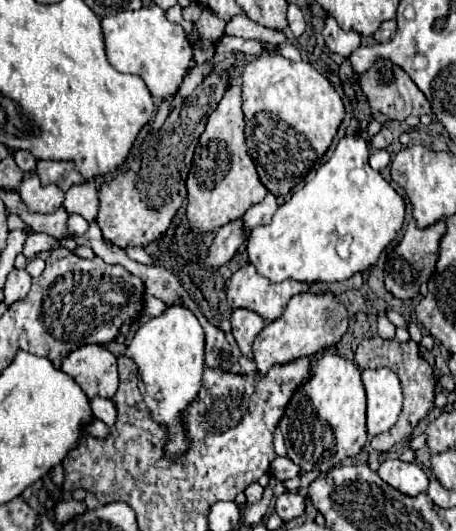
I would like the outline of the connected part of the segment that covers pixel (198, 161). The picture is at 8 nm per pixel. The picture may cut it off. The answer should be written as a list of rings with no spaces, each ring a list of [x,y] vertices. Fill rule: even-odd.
[[[231,83],[219,101],[217,109],[209,115],[207,127],[199,137],[193,167],[187,177],[187,219],[199,231],[215,231],[235,219],[241,219],[247,209],[261,203],[267,187],[259,181],[259,173],[251,155],[247,153],[245,117],[241,109],[241,87]]]

